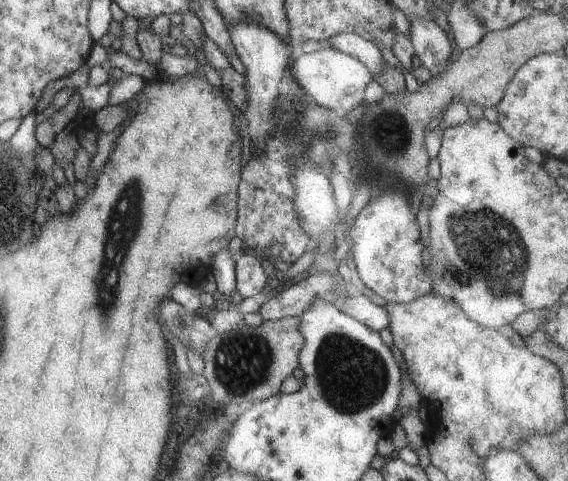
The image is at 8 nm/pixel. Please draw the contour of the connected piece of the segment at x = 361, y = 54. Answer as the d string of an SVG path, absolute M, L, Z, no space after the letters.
M348 32L339 33L329 41L334 49L359 59L369 69L371 78L384 71L386 61L374 42Z

